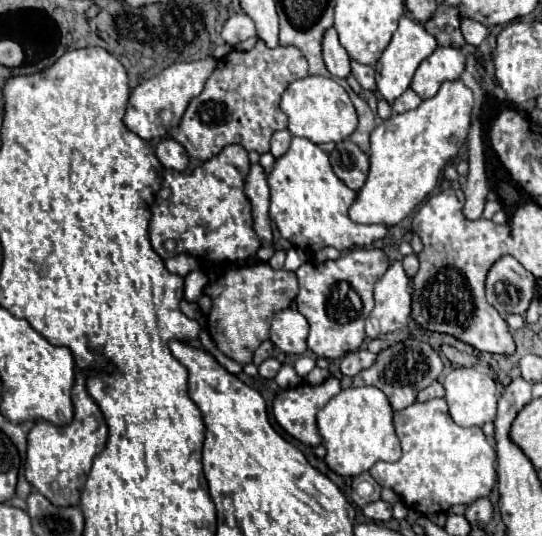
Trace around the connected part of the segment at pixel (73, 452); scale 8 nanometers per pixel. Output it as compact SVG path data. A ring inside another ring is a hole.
M76 370L76 382L72 388L74 420L70 424L54 426L46 420L40 420L28 432L28 456L24 476L40 494L44 494L56 506L80 504L86 474L90 472L92 460L106 448L106 420L102 418L102 410L86 390L86 380L94 376L94 372L96 370Z

